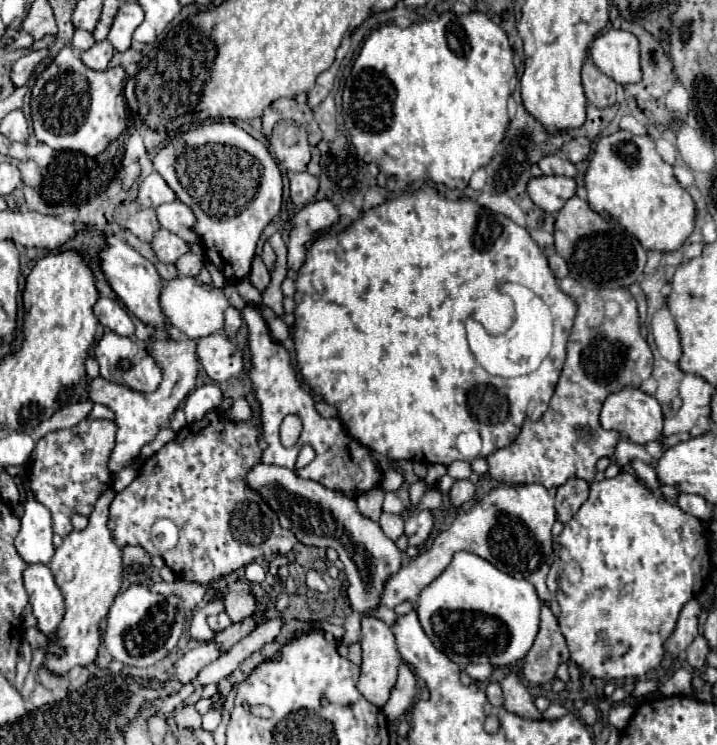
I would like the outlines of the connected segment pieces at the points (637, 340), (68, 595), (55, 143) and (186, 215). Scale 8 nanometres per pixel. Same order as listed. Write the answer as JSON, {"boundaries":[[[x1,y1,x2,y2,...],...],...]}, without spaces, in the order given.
{"boundaries":[[[565,277,559,287,577,303,575,325,567,341,567,361,543,417,539,421,525,419,519,437,487,457,491,477,501,483,541,483,547,489,559,487,571,477,593,483,595,463,601,457,611,459,619,441,617,431,607,431,599,423,601,403,621,387,639,387,653,371,653,353,639,335,637,303,629,289,587,289,571,277]],[[107,489,97,505,95,511,89,515,89,525,83,531,71,531,65,535,63,545,55,549,53,559,49,561,49,567,57,579,59,589,65,597,65,615,63,621,57,627,57,639,55,643,65,651,65,655,49,653,51,639,33,639,33,629,27,629,27,641,31,649,43,649,43,667,51,671,53,675,67,675,75,665,91,665,95,659,95,651,99,649,101,635,99,635,99,623,109,613,109,607,115,599,115,595,121,589,121,549,113,543,113,535,107,527,109,519,109,505,113,501,115,491]],[[65,45,53,57,53,61,43,71,39,71,39,75,35,77,35,83,31,87,31,121,33,121,35,137,41,143,47,143,49,147,53,147,55,151,69,149,69,151,81,151,89,157,95,157,109,145,109,141,117,139,123,133,123,129,127,127,123,87,125,87,125,69,123,67,113,67,113,69,105,69,105,71,89,69,79,59,79,53,73,47]],[[171,201,171,203,163,203,155,209,157,213,157,221,163,229,179,235,185,241,195,241,201,243,193,231,193,211,189,211,189,207,181,201]]]}

